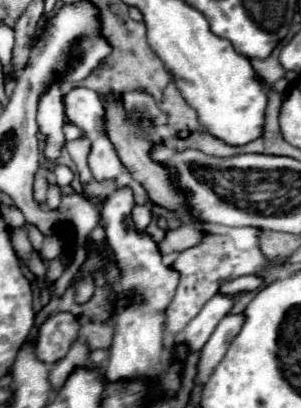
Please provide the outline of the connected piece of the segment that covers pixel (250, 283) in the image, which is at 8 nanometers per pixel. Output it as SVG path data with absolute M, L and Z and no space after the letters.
M245 276L245 278L233 278L233 282L221 282L221 290L223 294L239 294L239 292L247 292L247 290L257 290L261 284L261 280L257 276Z

